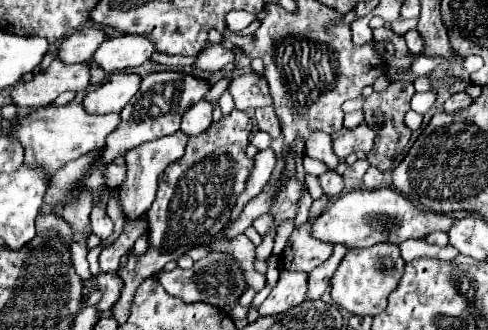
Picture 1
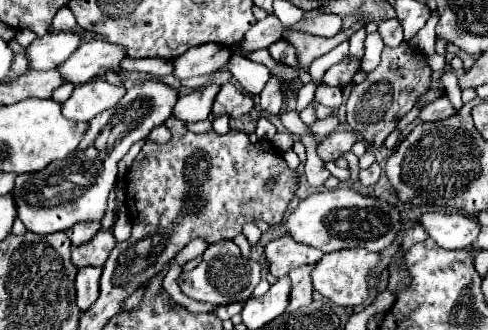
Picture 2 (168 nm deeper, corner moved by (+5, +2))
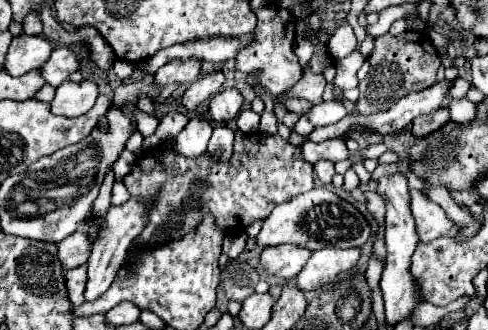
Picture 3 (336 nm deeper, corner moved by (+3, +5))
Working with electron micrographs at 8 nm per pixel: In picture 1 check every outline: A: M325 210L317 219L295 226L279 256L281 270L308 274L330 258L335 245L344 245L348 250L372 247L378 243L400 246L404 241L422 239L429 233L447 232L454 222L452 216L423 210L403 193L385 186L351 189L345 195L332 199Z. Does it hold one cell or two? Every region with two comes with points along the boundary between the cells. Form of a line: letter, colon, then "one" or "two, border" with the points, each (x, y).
A: two, border (310, 221), (312, 235), (319, 240), (333, 245)

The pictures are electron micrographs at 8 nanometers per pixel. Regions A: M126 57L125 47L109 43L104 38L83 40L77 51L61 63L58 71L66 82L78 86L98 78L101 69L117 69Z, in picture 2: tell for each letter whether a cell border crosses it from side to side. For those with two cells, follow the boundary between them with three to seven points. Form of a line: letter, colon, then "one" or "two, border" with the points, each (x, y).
A: one

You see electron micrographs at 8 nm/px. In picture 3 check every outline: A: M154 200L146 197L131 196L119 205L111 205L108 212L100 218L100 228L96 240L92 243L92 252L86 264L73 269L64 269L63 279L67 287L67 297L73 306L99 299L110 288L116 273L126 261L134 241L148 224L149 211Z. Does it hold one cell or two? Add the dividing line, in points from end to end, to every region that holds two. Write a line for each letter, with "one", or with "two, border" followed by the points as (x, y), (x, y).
A: two, border (86, 264), (87, 278), (83, 291), (83, 297), (86, 300)

